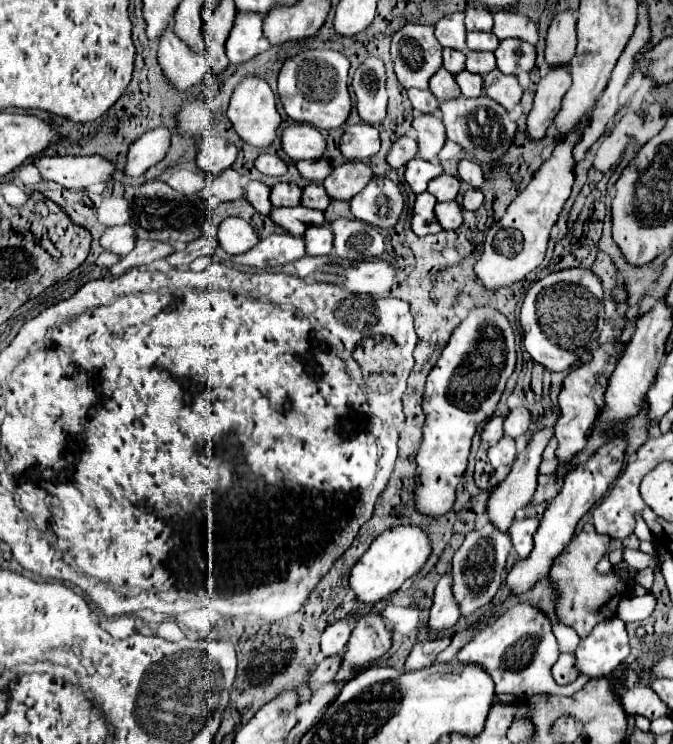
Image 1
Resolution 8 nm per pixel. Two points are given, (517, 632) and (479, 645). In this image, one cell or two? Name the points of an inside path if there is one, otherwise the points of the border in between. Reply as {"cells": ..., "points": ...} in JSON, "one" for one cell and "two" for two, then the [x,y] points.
{"cells":"one","points":[[498,636]]}

